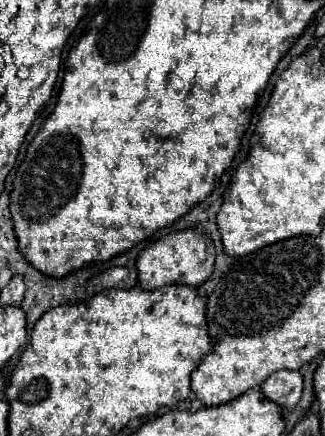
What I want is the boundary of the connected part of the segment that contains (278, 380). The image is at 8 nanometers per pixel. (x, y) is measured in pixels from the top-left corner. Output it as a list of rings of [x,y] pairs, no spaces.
[[[279,370],[261,384],[261,392],[265,394],[265,398],[273,400],[283,410],[293,408],[299,402],[301,388],[303,388],[301,374],[289,370]]]

